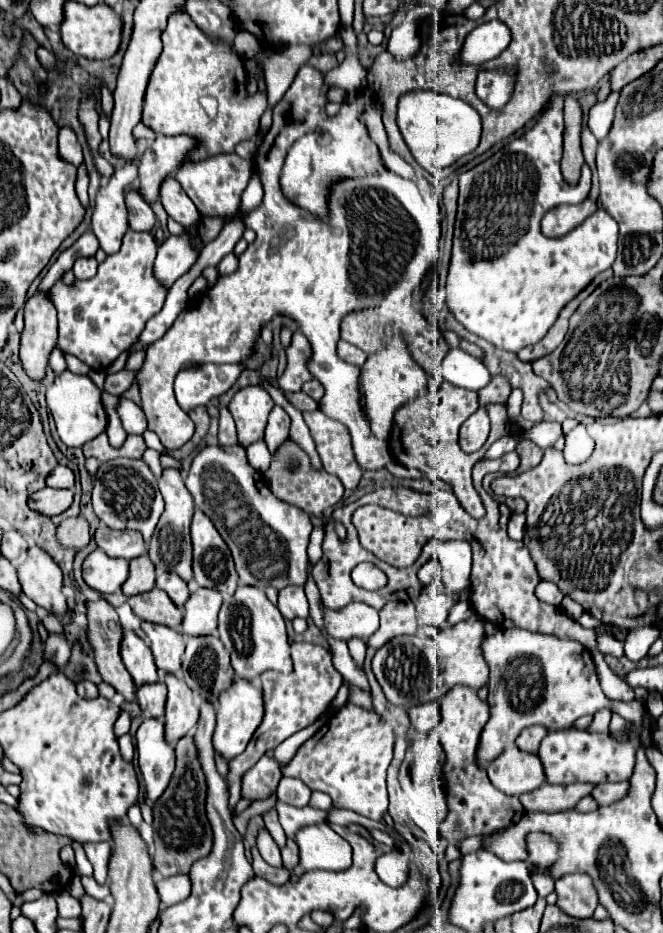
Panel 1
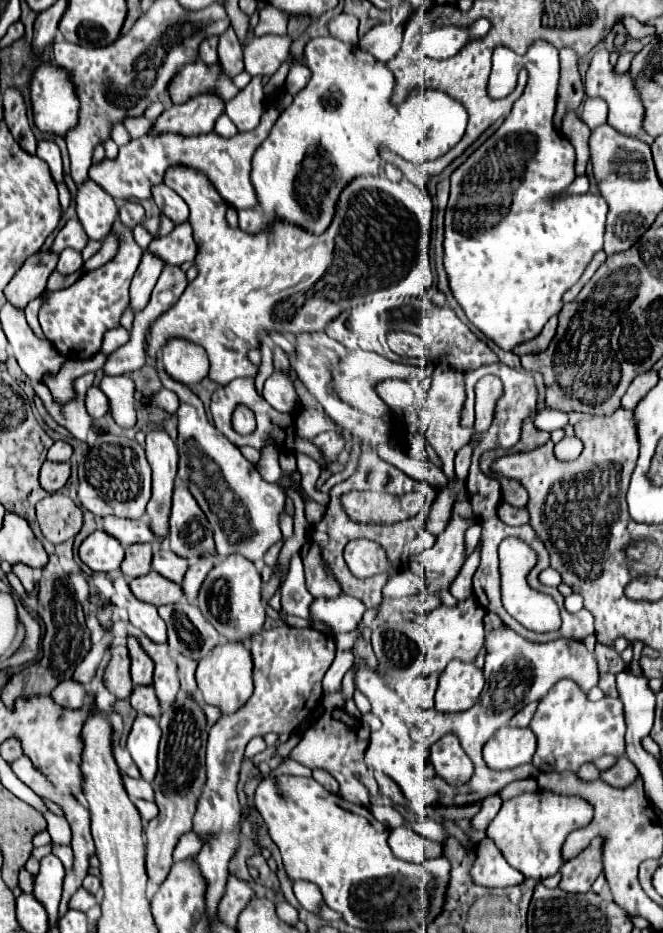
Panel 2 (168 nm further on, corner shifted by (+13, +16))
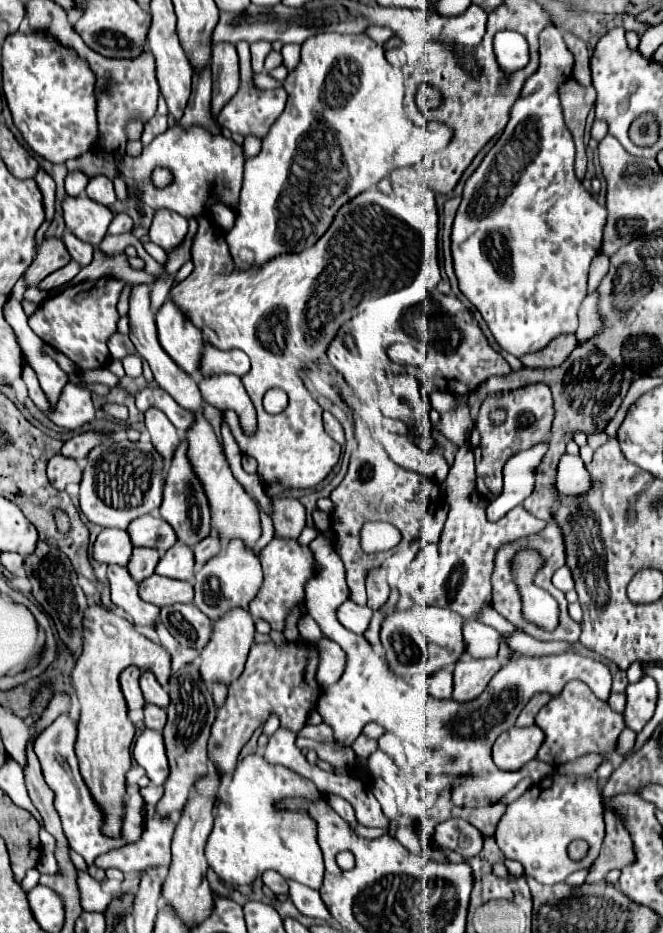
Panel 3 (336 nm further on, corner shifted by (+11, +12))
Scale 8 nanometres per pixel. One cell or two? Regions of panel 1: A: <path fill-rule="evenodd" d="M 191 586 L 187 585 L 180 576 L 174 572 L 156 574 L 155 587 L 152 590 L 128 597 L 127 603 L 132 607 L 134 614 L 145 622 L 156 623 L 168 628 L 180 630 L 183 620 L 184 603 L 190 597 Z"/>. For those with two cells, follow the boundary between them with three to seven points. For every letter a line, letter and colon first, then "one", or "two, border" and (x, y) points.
A: two, border (155, 587), (159, 587), (181, 610)

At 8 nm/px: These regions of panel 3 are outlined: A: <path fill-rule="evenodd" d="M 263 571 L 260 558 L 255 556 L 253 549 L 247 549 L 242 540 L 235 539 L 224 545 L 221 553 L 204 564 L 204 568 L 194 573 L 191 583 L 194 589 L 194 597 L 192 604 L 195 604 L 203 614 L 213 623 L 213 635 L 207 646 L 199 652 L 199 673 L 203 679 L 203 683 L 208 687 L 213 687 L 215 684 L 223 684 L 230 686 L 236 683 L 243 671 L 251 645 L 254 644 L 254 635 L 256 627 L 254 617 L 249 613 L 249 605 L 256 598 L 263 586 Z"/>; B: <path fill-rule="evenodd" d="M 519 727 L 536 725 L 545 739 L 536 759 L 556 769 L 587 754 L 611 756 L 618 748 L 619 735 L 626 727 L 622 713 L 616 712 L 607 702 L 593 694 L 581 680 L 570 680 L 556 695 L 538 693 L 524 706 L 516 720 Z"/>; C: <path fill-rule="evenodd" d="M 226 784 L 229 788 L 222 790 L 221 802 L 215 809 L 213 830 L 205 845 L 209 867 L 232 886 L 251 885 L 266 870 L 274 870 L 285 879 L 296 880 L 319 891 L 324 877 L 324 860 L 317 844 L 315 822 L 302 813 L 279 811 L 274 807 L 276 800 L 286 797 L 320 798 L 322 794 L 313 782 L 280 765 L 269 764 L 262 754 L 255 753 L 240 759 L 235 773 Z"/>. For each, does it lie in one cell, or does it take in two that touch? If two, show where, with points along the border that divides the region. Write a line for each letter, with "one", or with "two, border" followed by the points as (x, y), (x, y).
A: two, border (247, 610), (235, 607), (213, 623)
B: two, border (552, 695), (536, 713), (534, 718), (535, 724)
C: one

